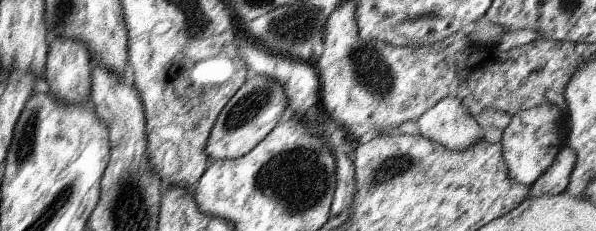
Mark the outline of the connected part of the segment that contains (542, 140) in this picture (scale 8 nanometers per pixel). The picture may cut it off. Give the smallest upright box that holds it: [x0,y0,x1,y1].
[501,105,567,187]

